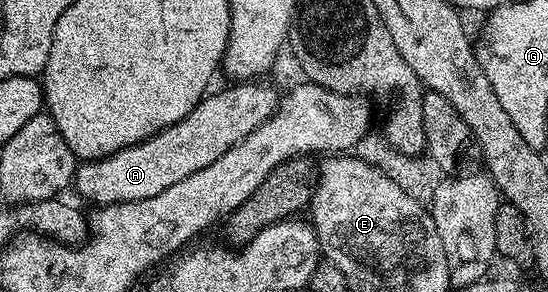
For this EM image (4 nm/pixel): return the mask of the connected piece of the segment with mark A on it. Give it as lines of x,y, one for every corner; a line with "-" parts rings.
252,80
231,84
231,89
219,93
211,92
180,123
172,123
172,127
99,161
82,161
75,168
73,188
78,188
84,200
94,201
95,206
152,199
152,195
168,191
172,183
180,183
180,179
188,179
188,175
196,175
196,171
204,171
204,167
216,163
224,151
236,147
236,143
252,135
256,127
274,115
280,104
280,93
262,84
266,83

